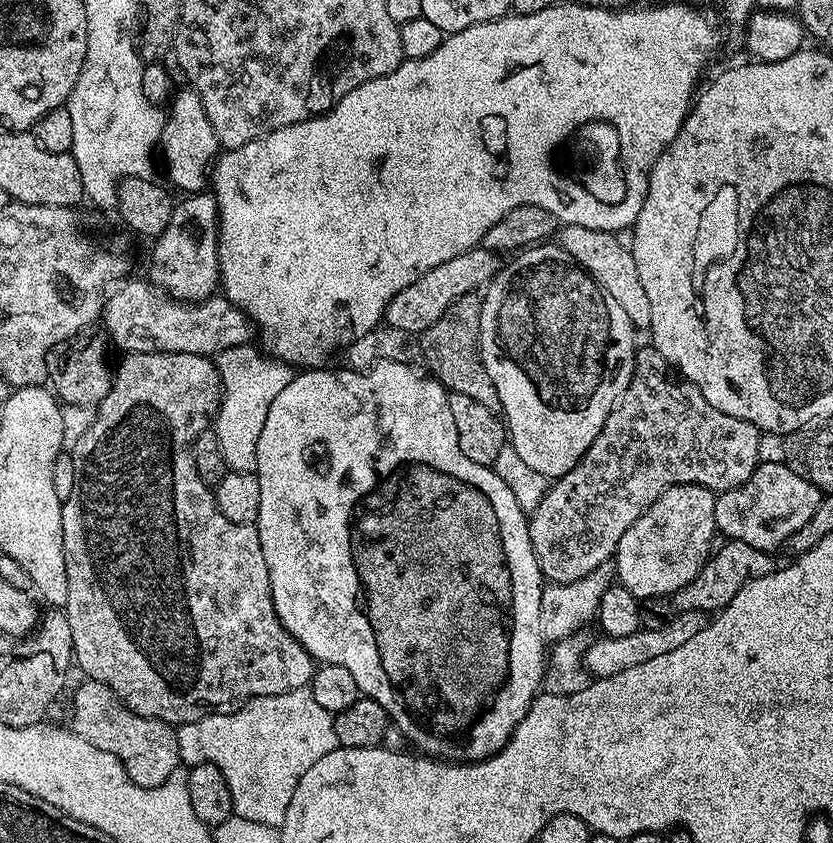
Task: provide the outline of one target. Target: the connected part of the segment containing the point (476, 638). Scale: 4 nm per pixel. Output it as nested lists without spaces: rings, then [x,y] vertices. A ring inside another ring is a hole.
[[[383,360],[367,370],[321,366],[297,371],[290,386],[270,402],[270,414],[266,414],[262,435],[256,443],[254,471],[258,490],[262,490],[262,502],[255,525],[260,533],[266,570],[270,574],[274,610],[282,626],[302,642],[313,660],[350,670],[354,682],[358,682],[361,697],[378,702],[413,749],[429,758],[449,762],[488,760],[506,746],[542,688],[546,641],[540,625],[540,599],[546,581],[530,542],[528,516],[522,506],[518,506],[510,486],[498,478],[495,467],[473,462],[462,454],[462,446],[458,446],[458,429],[450,411],[448,389],[437,377],[423,371],[415,372],[400,360]]]

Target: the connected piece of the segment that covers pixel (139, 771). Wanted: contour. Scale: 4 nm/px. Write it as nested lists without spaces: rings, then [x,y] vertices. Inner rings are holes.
[[[90,679],[83,683],[72,696],[72,731],[98,749],[116,755],[130,778],[140,787],[156,788],[181,767],[180,746],[173,725],[136,716],[104,683]]]

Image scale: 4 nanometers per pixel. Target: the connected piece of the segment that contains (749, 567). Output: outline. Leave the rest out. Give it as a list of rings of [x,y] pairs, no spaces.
[[[725,539],[724,545],[717,547],[702,566],[702,570],[682,590],[678,590],[674,603],[682,612],[707,612],[715,614],[725,608],[736,597],[738,590],[746,586],[746,582],[754,582],[754,578],[766,578],[766,574],[775,572],[778,564],[774,562],[773,553],[763,552],[747,542]]]

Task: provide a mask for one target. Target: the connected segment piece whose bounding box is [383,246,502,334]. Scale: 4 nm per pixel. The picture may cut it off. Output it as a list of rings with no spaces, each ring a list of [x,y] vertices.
[[[483,246],[458,254],[458,258],[450,258],[450,262],[442,262],[442,266],[426,270],[418,282],[410,282],[410,286],[398,290],[398,294],[394,294],[386,306],[383,323],[400,332],[423,334],[430,326],[434,326],[434,322],[438,322],[438,318],[442,318],[442,314],[446,314],[446,310],[450,310],[454,302],[458,302],[458,298],[483,289],[495,278],[501,267],[501,257]]]

